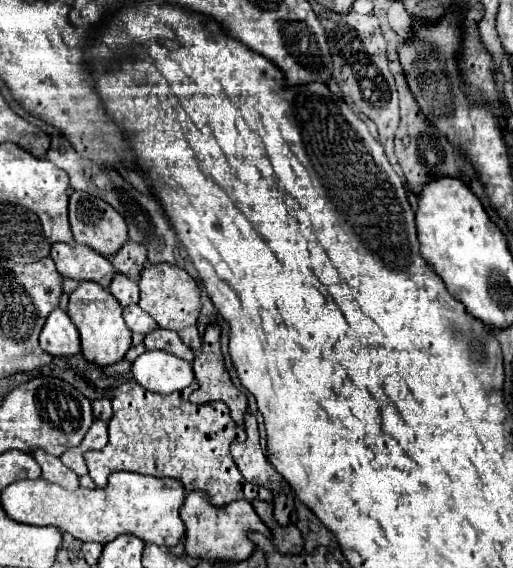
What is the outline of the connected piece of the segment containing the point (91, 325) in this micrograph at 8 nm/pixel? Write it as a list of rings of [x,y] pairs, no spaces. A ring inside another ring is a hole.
[[[82,282],[72,294],[70,294],[70,304],[68,304],[68,316],[76,324],[80,332],[80,346],[82,354],[88,362],[96,366],[112,366],[124,358],[124,354],[132,346],[132,332],[124,324],[122,318],[122,306],[118,300],[102,286],[96,282]]]

